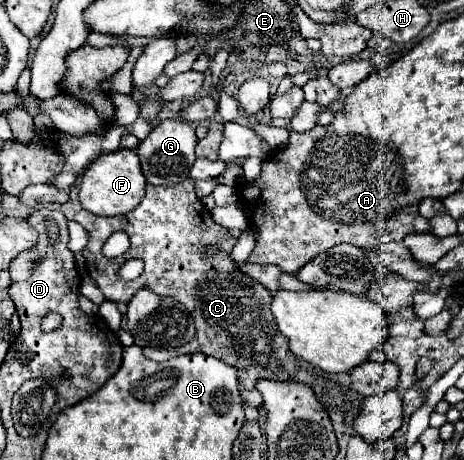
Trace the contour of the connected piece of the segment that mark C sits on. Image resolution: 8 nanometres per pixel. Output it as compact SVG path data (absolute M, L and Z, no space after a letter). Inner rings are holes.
M184 179L174 187L148 185L142 203L128 215L108 219L92 215L90 211L80 211L74 221L80 223L88 233L88 245L82 251L86 269L106 299L128 303L140 287L148 287L156 295L172 297L190 309L196 323L196 337L178 351L146 357L152 357L154 361L166 361L186 353L212 355L236 367L240 401L242 405L250 405L254 409L260 407L260 395L254 389L258 379L288 381L298 371L298 359L288 349L288 339L284 339L284 335L280 335L280 331L276 331L272 325L274 317L258 315L250 319L250 313L272 313L272 295L268 295L264 285L244 275L232 261L228 253L232 249L232 235L228 229L212 223L210 211L194 193L192 179ZM118 229L128 233L130 249L122 257L108 259L102 253L102 245L112 235L112 231ZM208 245L218 247L220 253L204 255L202 249ZM128 259L144 261L144 273L134 281L122 281L118 277L118 267Z

